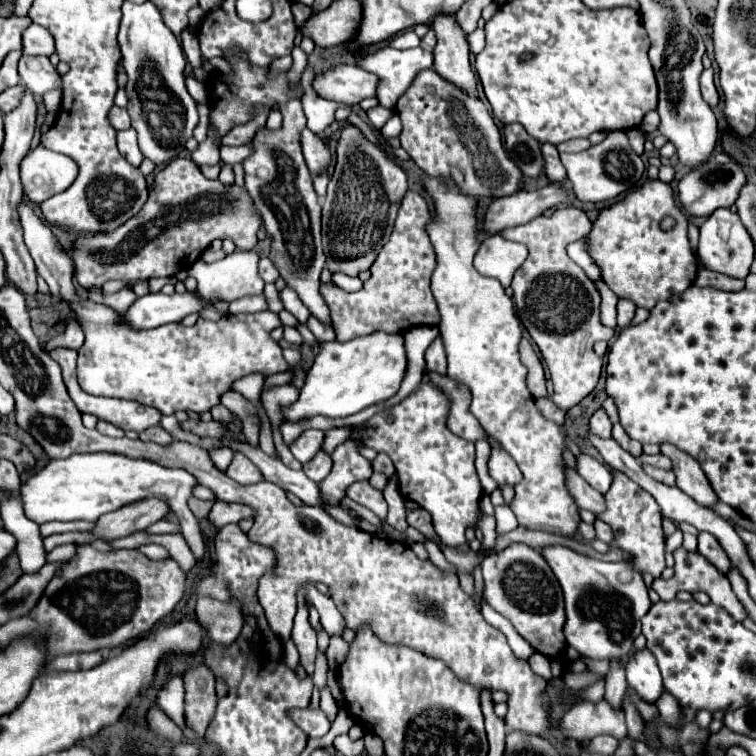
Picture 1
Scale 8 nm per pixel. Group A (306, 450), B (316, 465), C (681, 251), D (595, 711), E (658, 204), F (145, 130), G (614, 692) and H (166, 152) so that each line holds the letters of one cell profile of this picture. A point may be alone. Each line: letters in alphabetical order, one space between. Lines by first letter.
A
B
C E
D
F H
G

